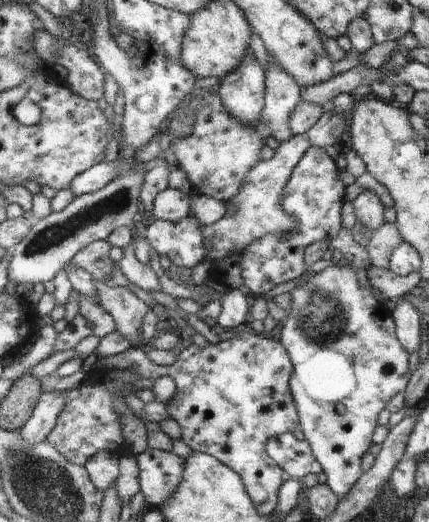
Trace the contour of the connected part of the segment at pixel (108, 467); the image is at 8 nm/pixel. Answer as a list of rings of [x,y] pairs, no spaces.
[[[104,450],[92,456],[85,466],[92,482],[103,492],[110,490],[121,473],[119,457],[110,450]]]

